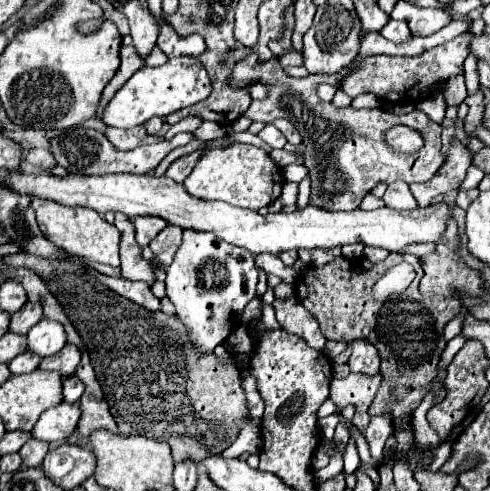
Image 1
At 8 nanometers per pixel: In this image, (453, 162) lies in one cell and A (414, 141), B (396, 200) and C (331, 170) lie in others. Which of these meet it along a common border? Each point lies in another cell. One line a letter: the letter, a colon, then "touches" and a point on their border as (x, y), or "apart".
A: apart
B: touches (413, 195)
C: touches (432, 176)

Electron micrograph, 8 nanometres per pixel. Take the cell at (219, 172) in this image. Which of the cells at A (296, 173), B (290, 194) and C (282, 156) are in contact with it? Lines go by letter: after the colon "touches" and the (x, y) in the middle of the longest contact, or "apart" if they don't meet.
A: touches (282, 174)
B: touches (281, 189)
C: touches (274, 161)

